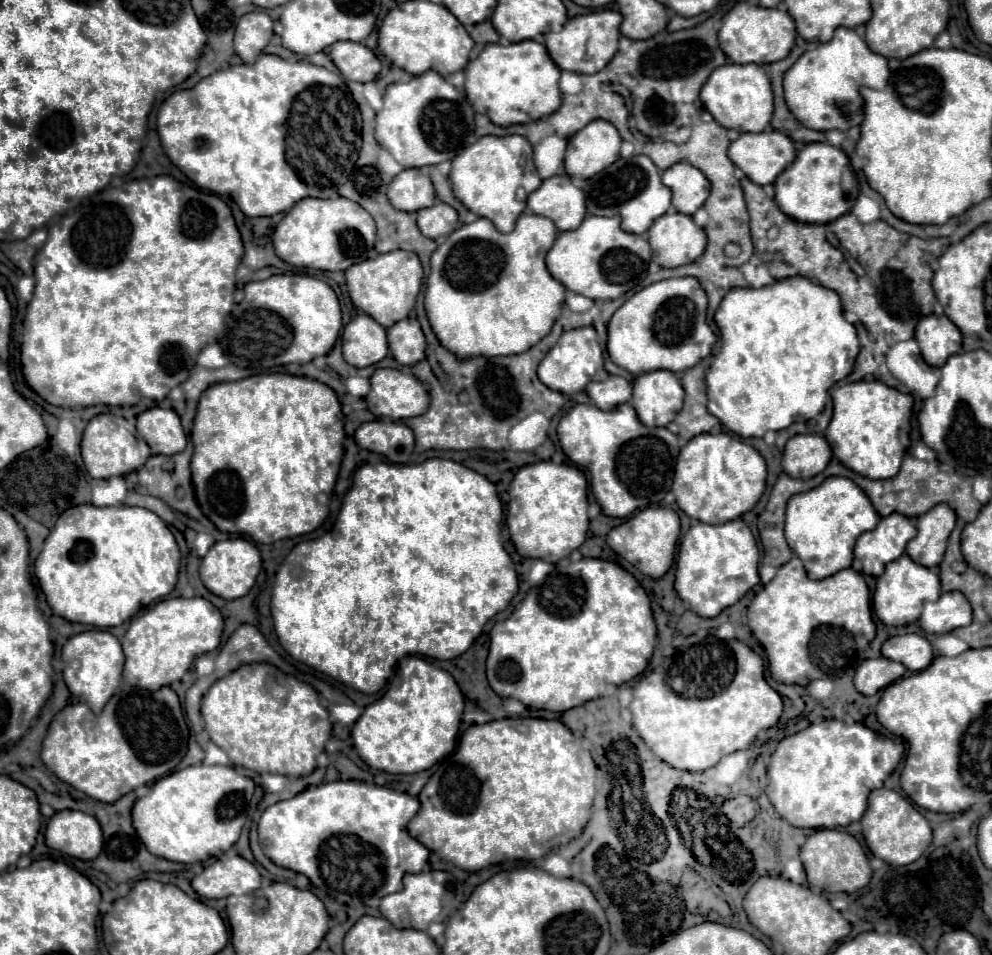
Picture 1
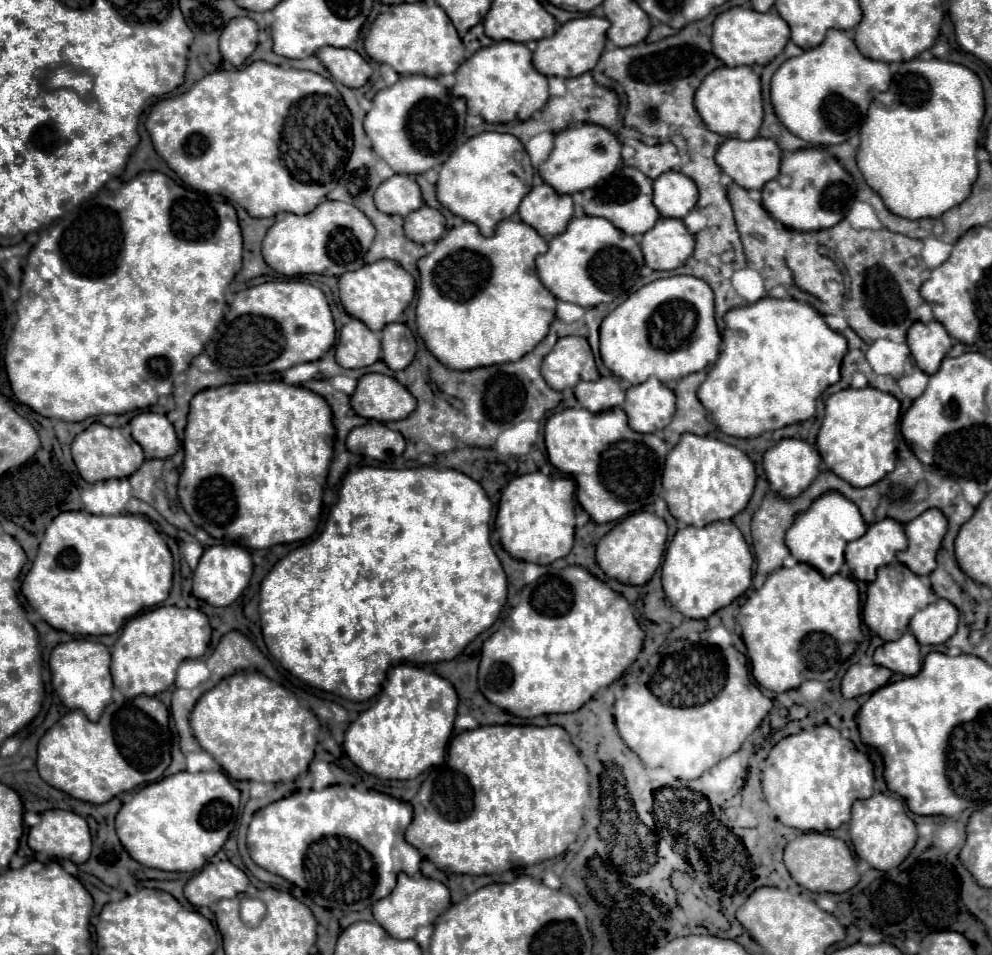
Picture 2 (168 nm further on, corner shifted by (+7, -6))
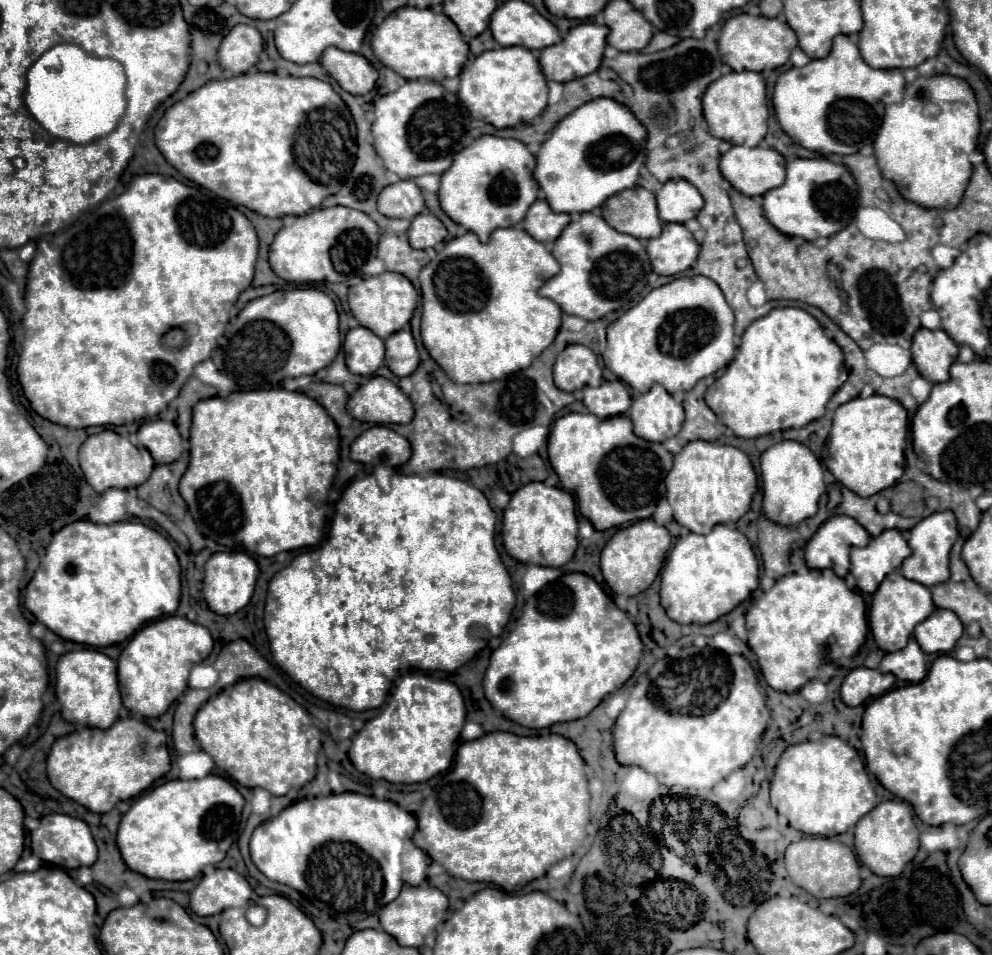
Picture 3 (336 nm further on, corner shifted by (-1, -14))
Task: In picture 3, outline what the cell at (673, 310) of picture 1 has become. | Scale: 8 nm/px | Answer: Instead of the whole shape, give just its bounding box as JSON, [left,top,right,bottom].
[602,276,734,394]

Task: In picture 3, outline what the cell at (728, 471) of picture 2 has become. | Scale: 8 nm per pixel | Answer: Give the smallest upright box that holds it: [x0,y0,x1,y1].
[664,440,758,534]

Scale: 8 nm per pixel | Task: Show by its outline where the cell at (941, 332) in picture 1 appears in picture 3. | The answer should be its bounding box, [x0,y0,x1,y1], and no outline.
[912,328,958,384]

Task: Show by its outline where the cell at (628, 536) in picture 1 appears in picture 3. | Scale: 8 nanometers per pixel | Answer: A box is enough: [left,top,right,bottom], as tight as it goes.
[600,518,670,596]

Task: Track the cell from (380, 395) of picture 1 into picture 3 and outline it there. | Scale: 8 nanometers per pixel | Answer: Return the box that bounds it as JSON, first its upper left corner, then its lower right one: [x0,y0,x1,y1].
[346,376,414,424]

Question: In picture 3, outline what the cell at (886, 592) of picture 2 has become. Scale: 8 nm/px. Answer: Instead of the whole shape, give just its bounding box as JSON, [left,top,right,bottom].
[870,572,936,652]

